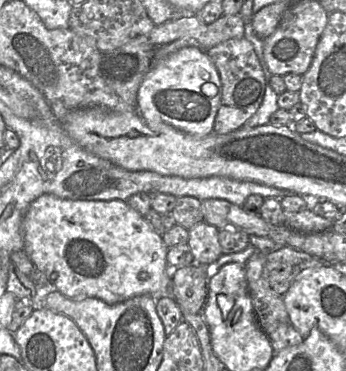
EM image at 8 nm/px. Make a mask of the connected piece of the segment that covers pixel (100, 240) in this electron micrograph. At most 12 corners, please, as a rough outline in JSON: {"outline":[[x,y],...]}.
{"outline":[[42,194],[23,250],[66,297],[164,297],[168,247],[123,200]]}

